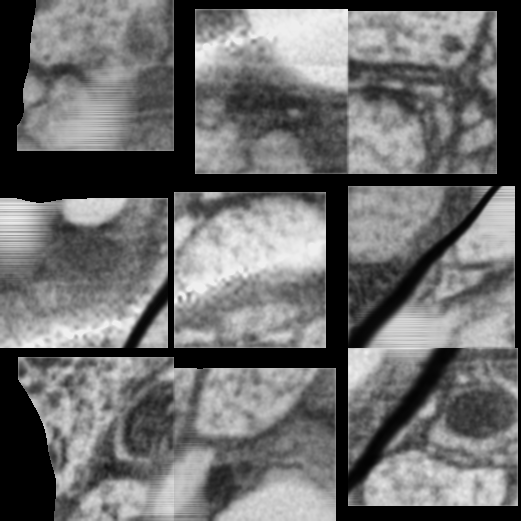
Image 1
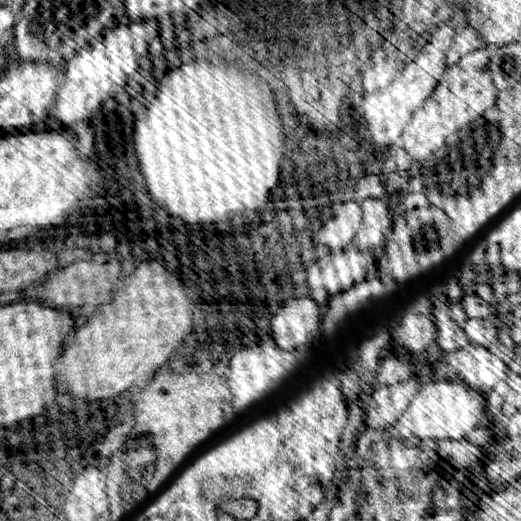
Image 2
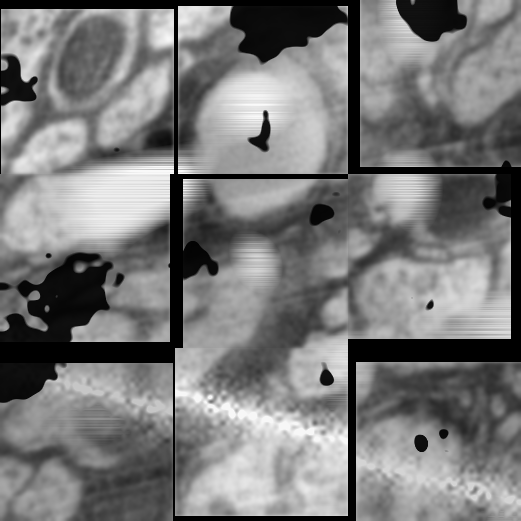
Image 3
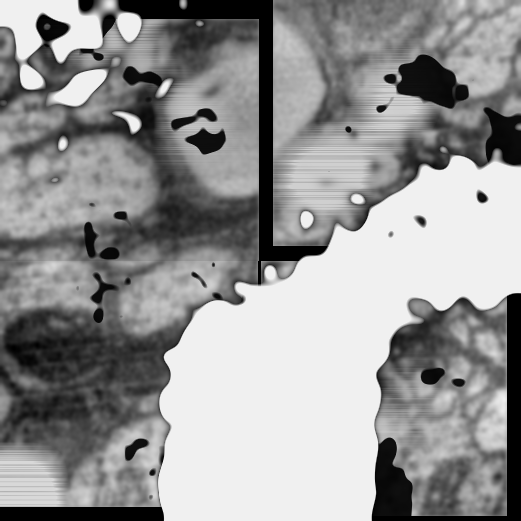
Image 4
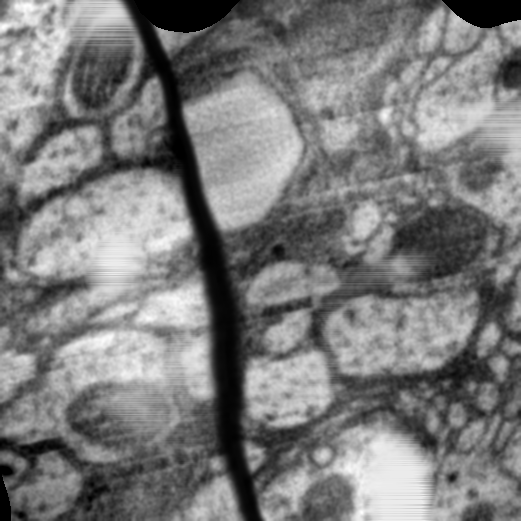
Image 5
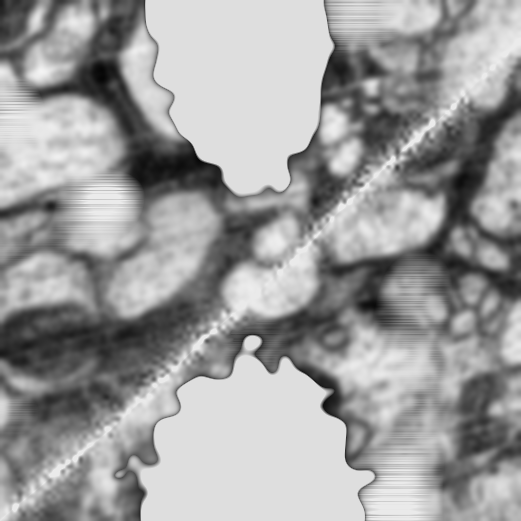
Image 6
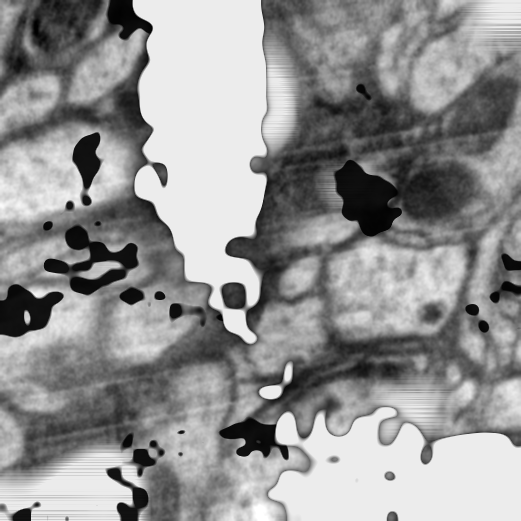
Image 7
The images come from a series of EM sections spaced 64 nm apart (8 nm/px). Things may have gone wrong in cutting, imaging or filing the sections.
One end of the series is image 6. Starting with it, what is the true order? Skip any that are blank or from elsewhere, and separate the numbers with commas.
6, 4, 5, 3, 7, 1, 2

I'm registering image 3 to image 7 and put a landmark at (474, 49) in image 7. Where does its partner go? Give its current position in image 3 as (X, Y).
(512, 61)

